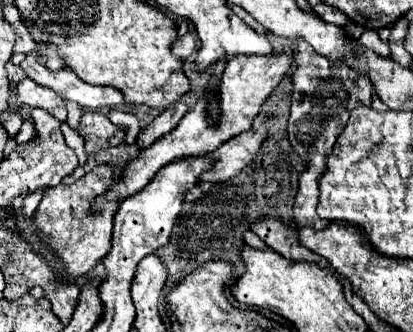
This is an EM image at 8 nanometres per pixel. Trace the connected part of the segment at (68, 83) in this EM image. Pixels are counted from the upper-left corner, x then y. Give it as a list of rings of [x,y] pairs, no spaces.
[[[37,45],[37,49],[31,55],[27,55],[27,59],[21,63],[27,77],[31,77],[33,81],[37,81],[43,87],[53,89],[63,99],[79,103],[83,109],[93,109],[95,111],[95,109],[101,109],[101,107],[103,109],[113,109],[113,107],[125,105],[123,95],[115,87],[87,85],[83,79],[75,77],[75,73],[71,73],[71,69],[67,69],[67,67],[57,69],[57,71],[45,69],[45,65],[39,63],[39,53],[47,47],[49,45]]]

